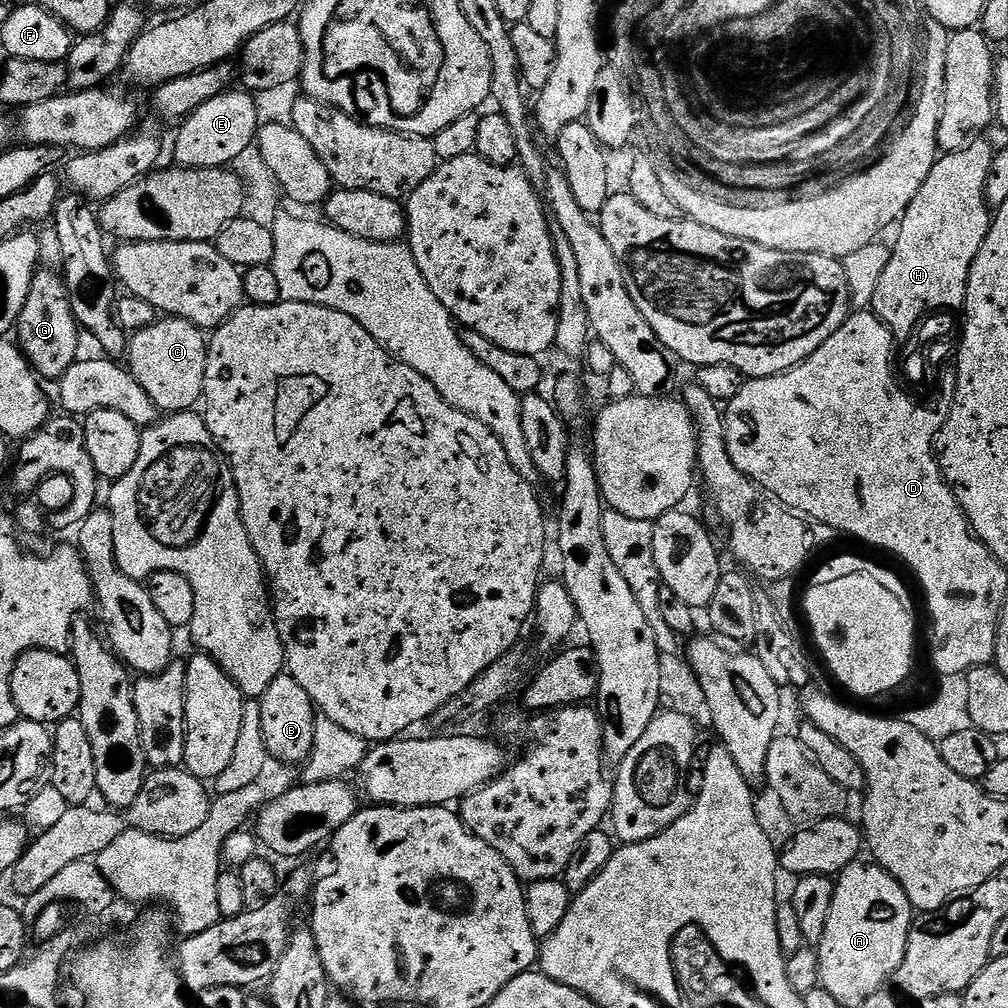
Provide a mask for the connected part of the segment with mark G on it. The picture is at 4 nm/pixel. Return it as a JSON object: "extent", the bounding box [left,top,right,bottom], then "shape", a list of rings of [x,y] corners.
{"extent":[14,271,82,381],"shape":[[[37,271],[34,282],[30,286],[30,296],[26,298],[26,306],[22,306],[20,321],[16,324],[14,332],[15,335],[20,335],[18,344],[27,356],[28,363],[45,381],[59,381],[60,376],[66,374],[66,370],[70,370],[70,366],[76,363],[81,355],[82,329],[76,322],[76,315],[72,312],[68,288],[59,271]]]}

